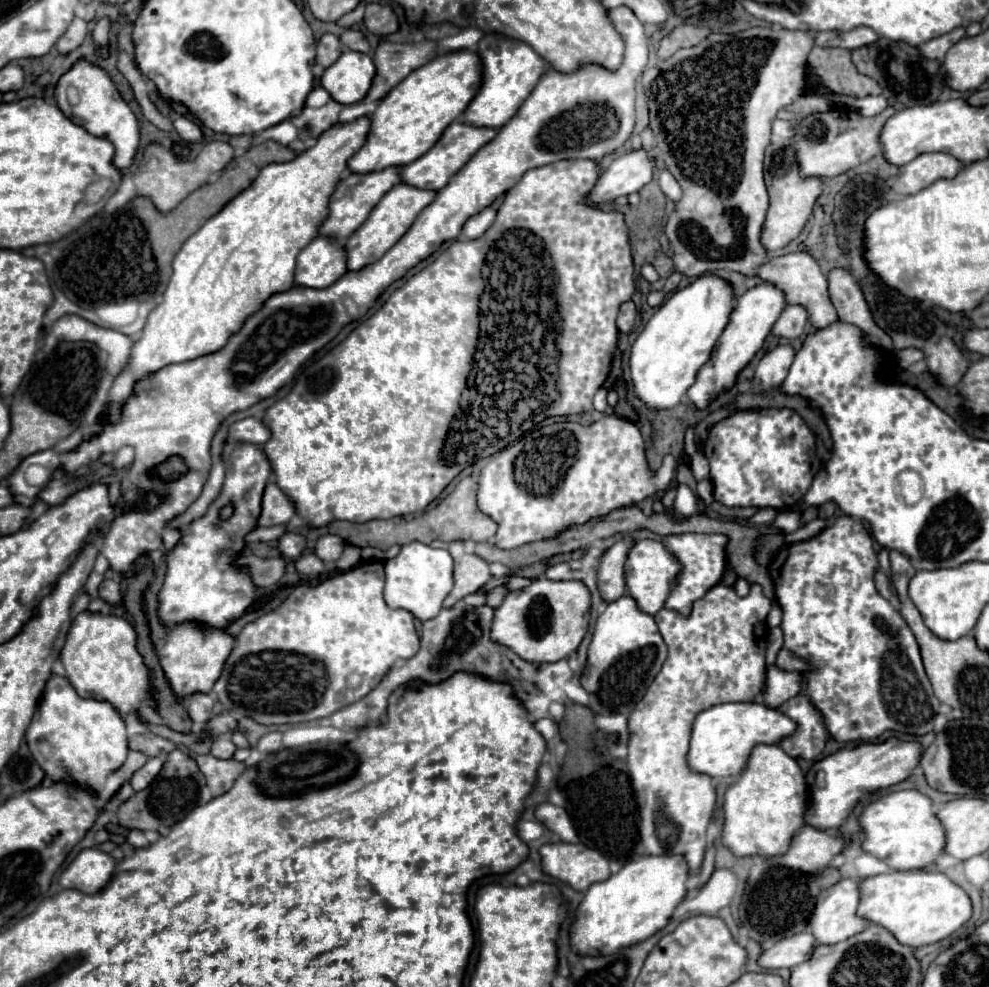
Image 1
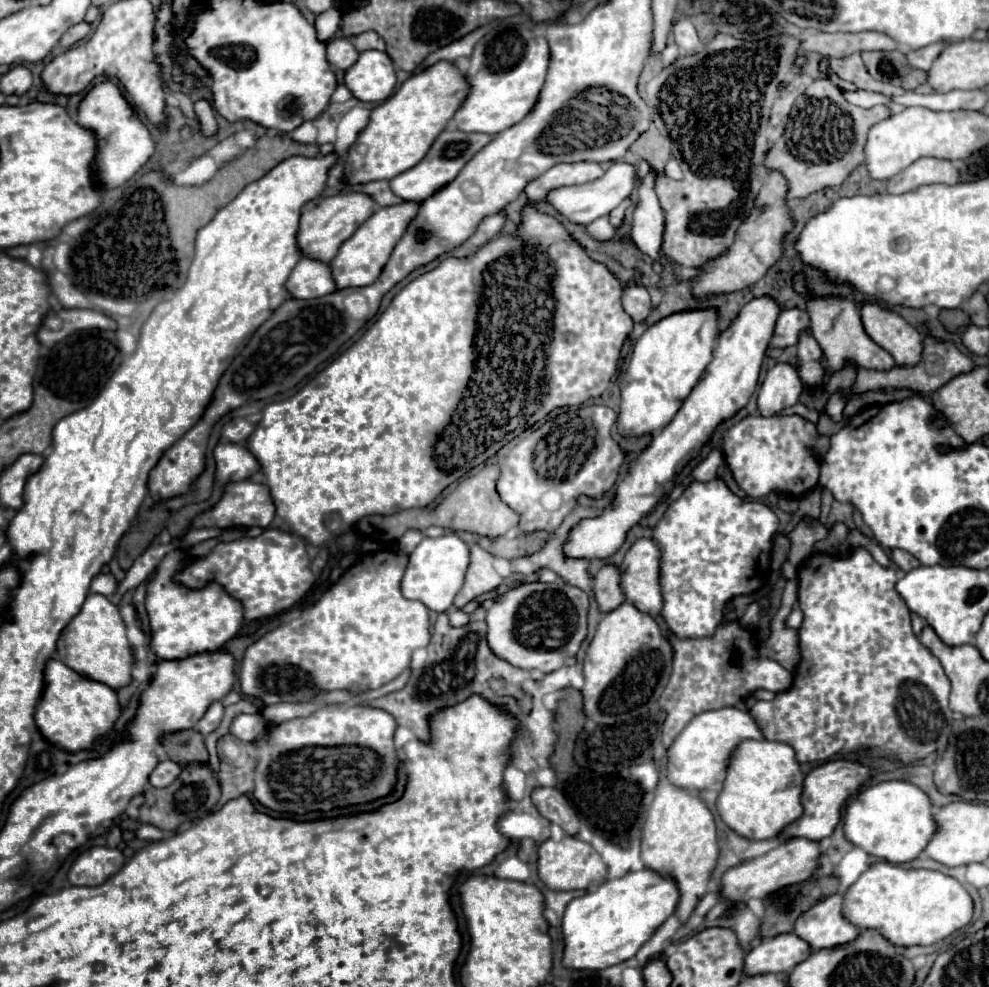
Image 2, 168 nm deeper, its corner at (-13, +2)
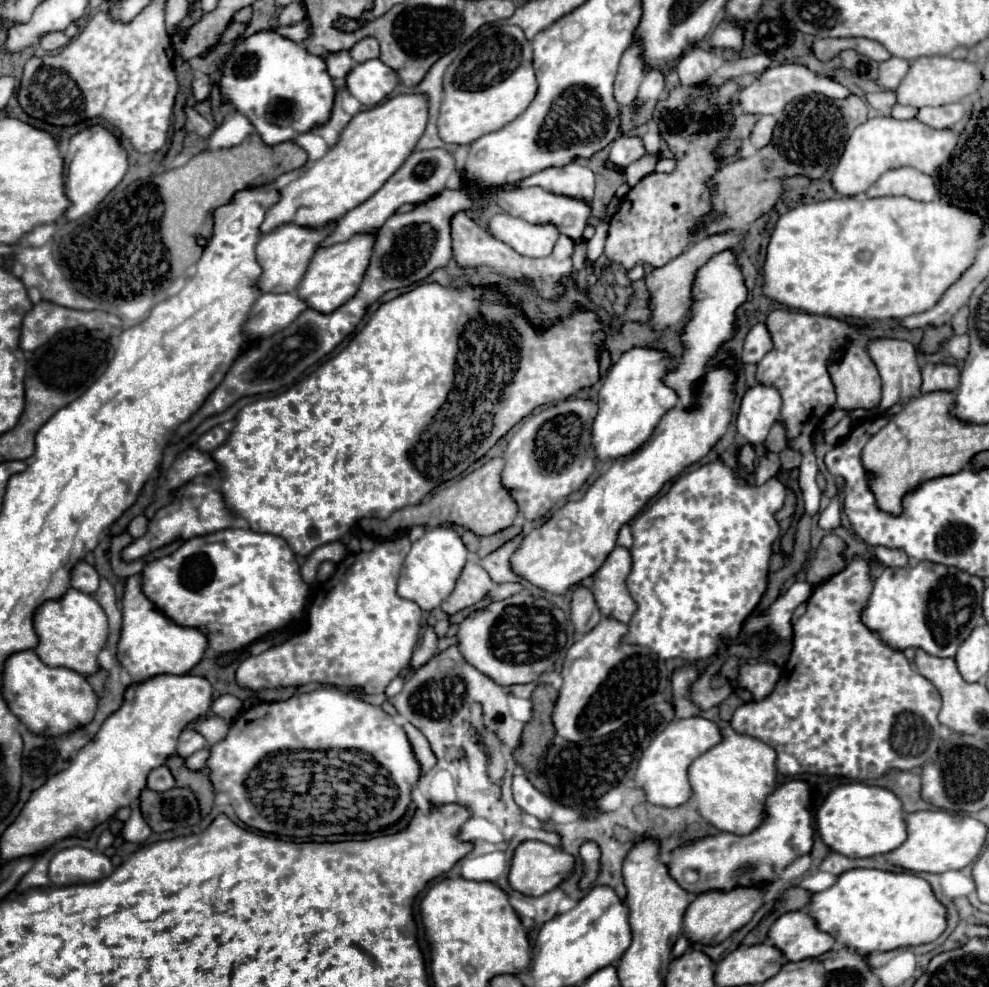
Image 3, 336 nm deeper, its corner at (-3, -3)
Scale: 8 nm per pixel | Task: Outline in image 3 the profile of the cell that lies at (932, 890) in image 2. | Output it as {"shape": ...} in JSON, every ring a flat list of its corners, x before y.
{"shape":[[856,868,840,874,838,882,824,890,816,892,810,902,810,914,816,918,818,928,832,934,838,942,844,946,856,950,856,952,886,952,906,946,920,946,926,942,934,942,942,936,948,924,948,910,946,906,936,898,932,886,908,872,886,872,886,870,868,870,868,868]]}

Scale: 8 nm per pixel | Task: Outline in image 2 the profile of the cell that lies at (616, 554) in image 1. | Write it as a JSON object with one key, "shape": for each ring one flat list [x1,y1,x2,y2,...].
{"shape":[[604,565,594,577,594,599,602,613,614,611,624,603,624,593,620,591,620,575,616,575,616,565]]}

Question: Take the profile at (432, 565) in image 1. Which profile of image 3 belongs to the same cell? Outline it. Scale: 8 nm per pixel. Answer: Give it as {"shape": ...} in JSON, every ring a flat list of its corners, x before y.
{"shape":[[438,526,426,530,426,534,412,544,404,560,398,580,398,596,416,602,426,612,436,610,442,604,442,600,446,600,454,590,454,584,466,564,466,558,468,558,468,550,464,548,460,536,452,528]]}

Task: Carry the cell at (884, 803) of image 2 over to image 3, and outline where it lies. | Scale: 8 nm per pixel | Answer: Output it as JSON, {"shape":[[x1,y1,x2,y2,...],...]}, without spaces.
{"shape":[[844,784,834,788,816,812,816,826,822,840,848,858,870,858,888,854,902,846,908,832,902,800,886,788,866,784]]}

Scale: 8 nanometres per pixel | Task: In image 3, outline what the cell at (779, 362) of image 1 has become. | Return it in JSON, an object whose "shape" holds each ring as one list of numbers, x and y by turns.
{"shape":[[756,384,752,386,740,404,740,412,736,416,736,426,742,438,752,442,754,446,764,444,772,424,778,422,782,408,782,398,776,386]]}

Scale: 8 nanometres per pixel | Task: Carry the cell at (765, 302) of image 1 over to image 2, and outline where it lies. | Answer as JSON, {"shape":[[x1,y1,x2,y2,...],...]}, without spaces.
{"shape":[[770,297,752,299,742,307,736,321,732,321,732,325,718,337,712,361,708,363,692,393,684,399,674,419,658,435,652,435,650,445,628,465,624,479,616,487,614,501,602,511,602,515,592,519,580,519,570,529,562,545,564,557,606,559,614,555,622,547,628,531,638,525,640,519,648,515,664,495,672,491,678,473,688,465,688,461,700,455,700,449,712,439,716,427,722,421,734,417,742,407,746,407,758,383,760,365,772,339,776,315,780,315,780,307]]}

